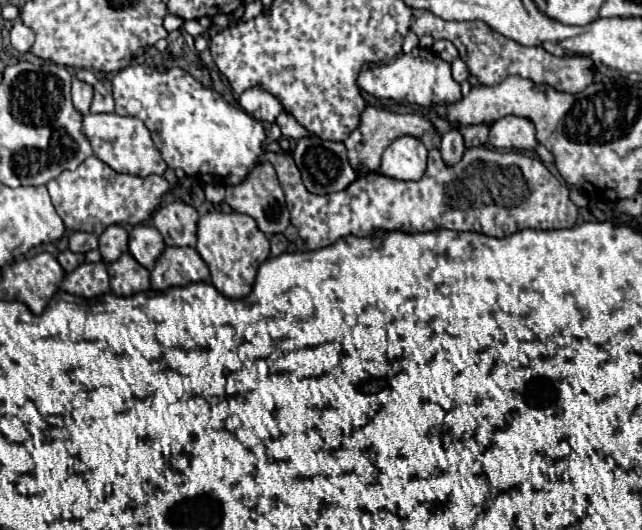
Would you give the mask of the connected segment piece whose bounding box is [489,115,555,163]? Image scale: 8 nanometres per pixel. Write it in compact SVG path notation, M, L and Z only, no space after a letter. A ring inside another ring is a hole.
M509 115L491 123L489 143L497 149L535 149L545 163L555 163L553 153L537 143L533 123L523 117Z

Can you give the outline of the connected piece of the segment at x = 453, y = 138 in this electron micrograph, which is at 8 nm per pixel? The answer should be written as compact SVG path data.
M457 129L445 133L443 139L441 139L439 151L441 151L441 157L443 157L443 161L445 161L447 165L457 165L457 161L461 161L463 153L465 153L461 133L459 133Z

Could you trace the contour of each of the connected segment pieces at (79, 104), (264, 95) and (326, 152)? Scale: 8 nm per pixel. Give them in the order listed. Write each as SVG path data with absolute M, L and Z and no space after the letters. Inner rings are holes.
M73 79L73 105L75 109L81 113L81 115L87 115L89 113L89 107L91 107L91 99L93 99L93 87L79 81L79 79Z
M261 87L247 89L239 97L239 103L247 113L269 113L267 121L273 121L277 117L277 113L283 111L281 101L277 101L277 97L273 97L269 91L265 91Z
M299 139L297 147L293 149L293 159L301 171L303 185L309 189L309 193L317 193L317 195L339 193L341 189L347 189L357 179L353 167L349 165L347 149L343 143L323 141L323 139Z

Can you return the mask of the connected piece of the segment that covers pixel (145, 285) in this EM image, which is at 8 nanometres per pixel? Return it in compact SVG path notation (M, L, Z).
M123 253L117 261L107 265L109 269L109 279L111 279L111 289L115 295L131 297L141 291L149 291L149 271L139 265L131 253Z

